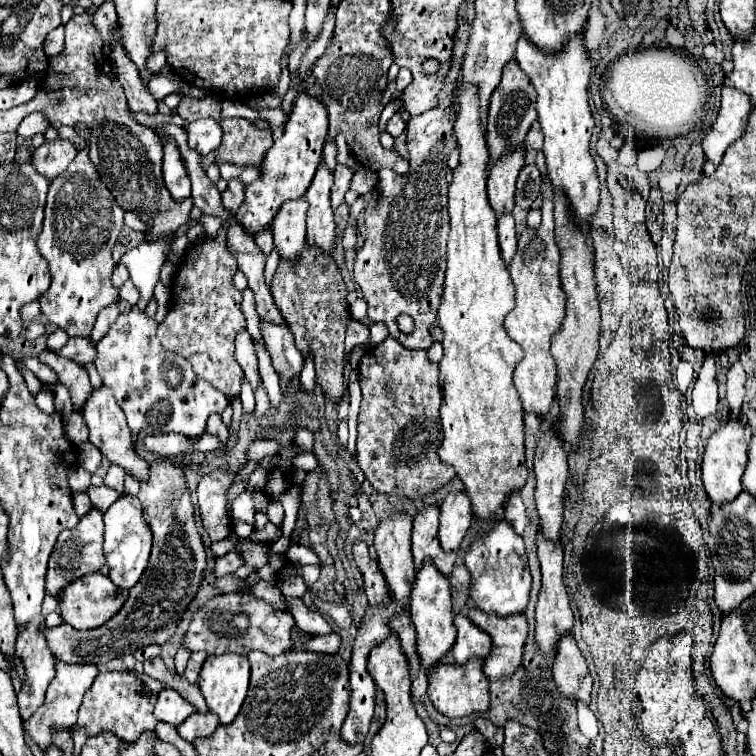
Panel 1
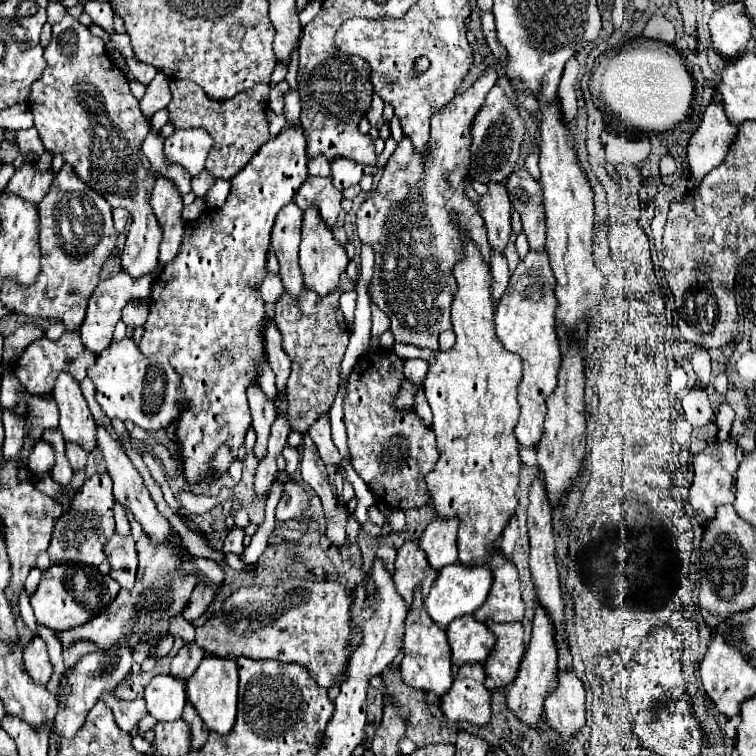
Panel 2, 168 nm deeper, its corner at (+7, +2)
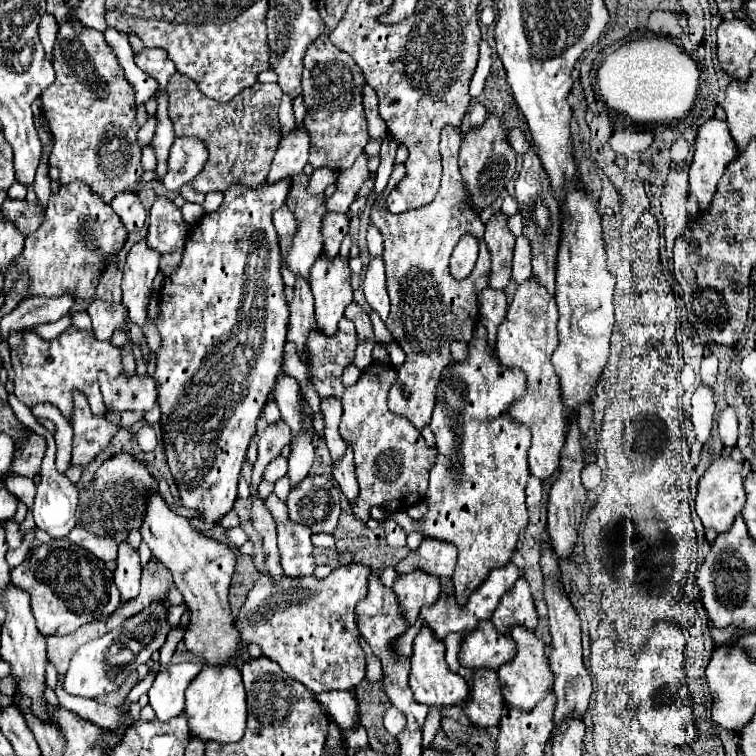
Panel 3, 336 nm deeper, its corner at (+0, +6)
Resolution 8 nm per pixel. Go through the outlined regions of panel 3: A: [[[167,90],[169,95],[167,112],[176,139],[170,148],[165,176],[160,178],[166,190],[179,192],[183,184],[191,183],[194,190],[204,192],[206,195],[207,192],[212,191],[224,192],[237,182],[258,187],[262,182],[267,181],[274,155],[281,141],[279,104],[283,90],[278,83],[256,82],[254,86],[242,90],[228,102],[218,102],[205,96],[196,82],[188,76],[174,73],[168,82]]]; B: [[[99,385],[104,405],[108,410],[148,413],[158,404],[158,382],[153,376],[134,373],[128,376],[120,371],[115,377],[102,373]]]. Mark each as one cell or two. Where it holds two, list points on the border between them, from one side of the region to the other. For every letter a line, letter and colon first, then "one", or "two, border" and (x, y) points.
A: two, border (176, 137), (197, 136), (207, 148), (207, 161), (191, 182)
B: one

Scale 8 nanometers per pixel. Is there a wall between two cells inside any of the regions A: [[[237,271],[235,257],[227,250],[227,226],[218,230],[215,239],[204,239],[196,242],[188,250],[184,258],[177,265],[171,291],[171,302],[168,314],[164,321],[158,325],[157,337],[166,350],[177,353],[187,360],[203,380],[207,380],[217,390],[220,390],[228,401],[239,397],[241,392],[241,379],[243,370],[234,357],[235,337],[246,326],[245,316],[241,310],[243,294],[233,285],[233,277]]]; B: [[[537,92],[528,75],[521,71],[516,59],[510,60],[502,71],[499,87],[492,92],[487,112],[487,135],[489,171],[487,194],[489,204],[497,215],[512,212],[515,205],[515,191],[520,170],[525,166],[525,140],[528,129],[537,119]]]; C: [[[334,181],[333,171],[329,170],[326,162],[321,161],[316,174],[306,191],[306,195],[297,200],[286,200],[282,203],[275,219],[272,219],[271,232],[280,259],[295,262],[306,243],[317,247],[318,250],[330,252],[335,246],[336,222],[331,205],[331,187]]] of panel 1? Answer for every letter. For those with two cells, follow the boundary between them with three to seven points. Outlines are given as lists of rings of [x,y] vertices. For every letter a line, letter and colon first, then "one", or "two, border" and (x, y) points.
A: one
B: two, border (522, 145), (520, 144), (510, 152), (503, 154), (489, 167)
C: two, border (305, 196), (308, 205), (306, 210), (307, 242)

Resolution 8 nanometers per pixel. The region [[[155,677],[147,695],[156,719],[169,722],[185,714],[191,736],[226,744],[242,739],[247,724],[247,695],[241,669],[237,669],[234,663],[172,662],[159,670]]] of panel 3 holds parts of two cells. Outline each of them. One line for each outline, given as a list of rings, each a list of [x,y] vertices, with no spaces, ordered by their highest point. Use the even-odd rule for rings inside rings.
[[[172,662],[159,670],[147,692],[156,719],[169,722],[184,714],[185,691],[203,666],[204,662]]]
[[[204,662],[202,671],[185,691],[185,709],[190,735],[226,744],[240,741],[247,724],[247,695],[241,669],[234,663],[214,665]]]

